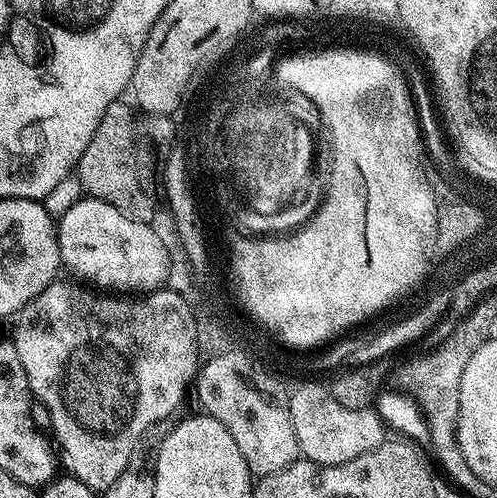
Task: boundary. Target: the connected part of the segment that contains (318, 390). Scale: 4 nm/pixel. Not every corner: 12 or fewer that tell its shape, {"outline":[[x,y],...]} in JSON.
{"outline":[[325,384],[293,399],[300,457],[347,464],[387,440],[376,409],[343,408]]}

